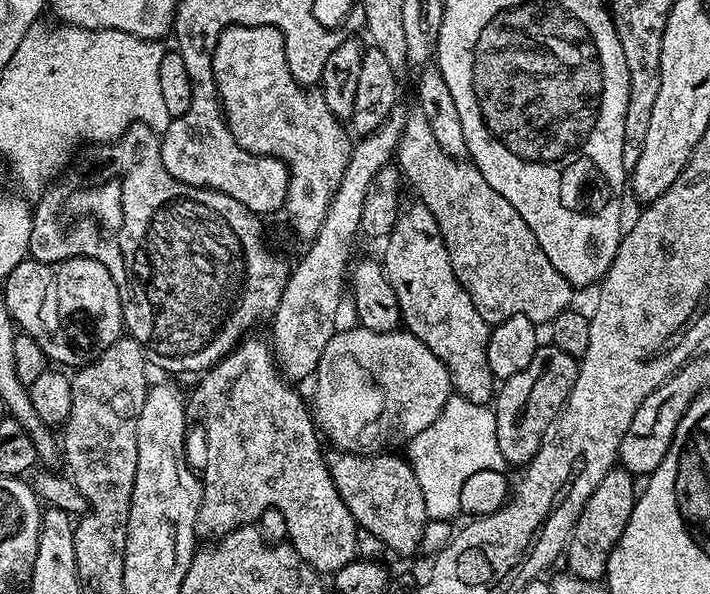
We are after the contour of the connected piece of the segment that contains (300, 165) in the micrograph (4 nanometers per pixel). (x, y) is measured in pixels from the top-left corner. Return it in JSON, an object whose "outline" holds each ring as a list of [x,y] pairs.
{"outline":[[[272,24],[230,25],[218,38],[212,61],[214,82],[230,134],[234,134],[242,150],[259,156],[273,156],[288,167],[288,189],[283,211],[288,212],[293,230],[304,242],[310,242],[318,234],[326,212],[330,210],[335,191],[342,182],[342,174],[346,174],[346,164],[353,145],[353,141],[348,140],[349,129],[330,112],[330,106],[318,90],[309,90],[294,78],[294,74],[290,74],[284,39]]]}

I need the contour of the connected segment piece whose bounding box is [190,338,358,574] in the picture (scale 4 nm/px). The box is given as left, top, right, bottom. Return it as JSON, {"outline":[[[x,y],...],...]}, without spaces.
{"outline":[[[245,338],[199,377],[200,385],[190,392],[190,408],[204,419],[204,472],[202,502],[196,523],[197,537],[219,538],[239,528],[255,525],[266,510],[277,508],[285,515],[293,550],[321,574],[335,574],[357,559],[356,520],[346,510],[328,469],[325,453],[320,453],[321,437],[309,405],[295,392],[276,366],[267,339]]]}

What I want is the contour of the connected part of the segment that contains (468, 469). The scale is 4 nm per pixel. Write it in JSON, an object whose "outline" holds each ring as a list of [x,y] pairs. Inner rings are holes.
{"outline":[[[453,394],[446,406],[442,406],[442,414],[438,414],[422,434],[407,441],[406,459],[430,505],[431,519],[452,520],[460,512],[460,484],[466,482],[470,474],[478,474],[478,470],[505,471],[506,463],[495,433],[495,416],[488,404],[475,404]]]}

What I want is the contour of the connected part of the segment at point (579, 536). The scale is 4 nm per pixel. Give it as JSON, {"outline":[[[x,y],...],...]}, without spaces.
{"outline":[[[613,467],[612,471],[606,474],[606,478],[598,482],[598,490],[590,494],[576,527],[572,529],[571,539],[566,549],[566,561],[568,560],[566,568],[573,576],[592,578],[597,575],[595,572],[603,570],[608,565],[610,554],[618,538],[622,538],[630,522],[630,514],[636,505],[632,478],[633,475],[624,467]]]}

